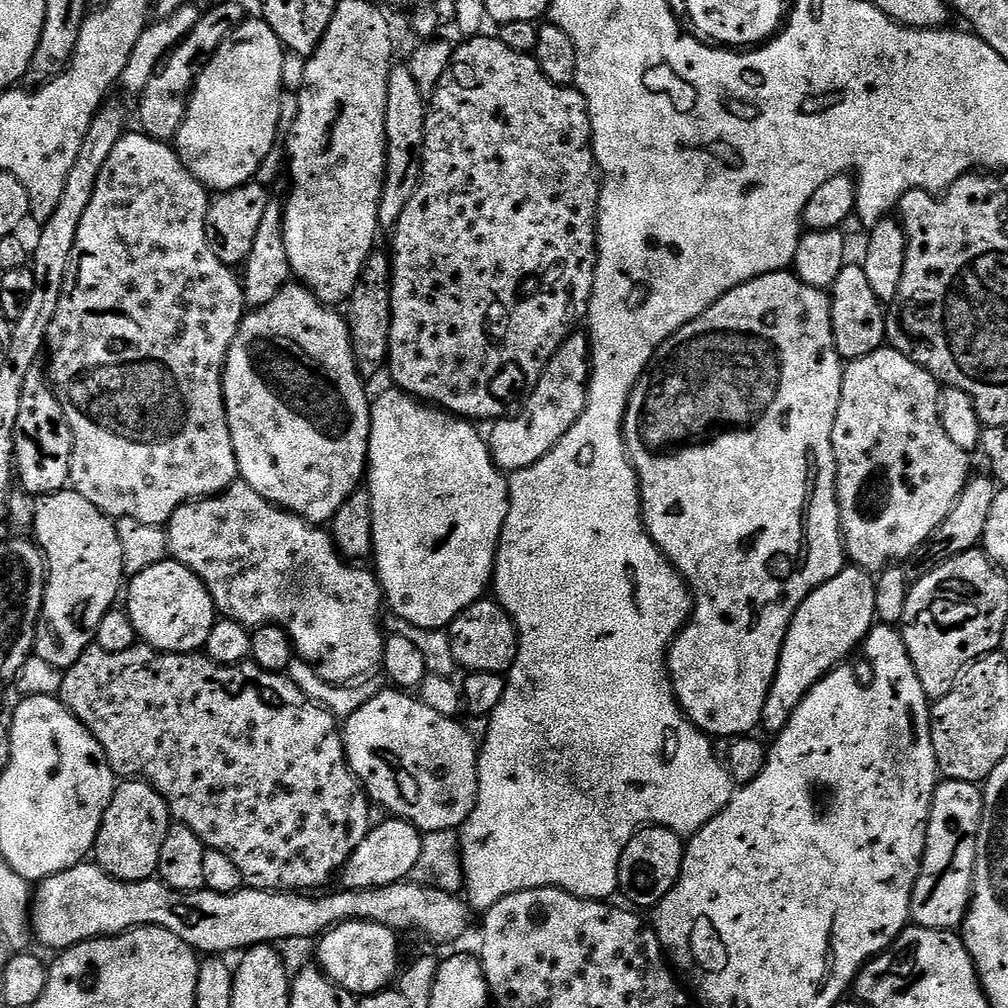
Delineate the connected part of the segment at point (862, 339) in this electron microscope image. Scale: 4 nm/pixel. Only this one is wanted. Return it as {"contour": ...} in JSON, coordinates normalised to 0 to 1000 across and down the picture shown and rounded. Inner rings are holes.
{"contour":[[[838,261],[835,272],[831,272],[831,276],[825,281],[823,297],[827,343],[831,347],[834,358],[850,357],[878,344],[881,332],[879,306],[871,296],[871,292],[867,292],[863,279],[859,277],[859,268],[856,264],[852,261]]]}

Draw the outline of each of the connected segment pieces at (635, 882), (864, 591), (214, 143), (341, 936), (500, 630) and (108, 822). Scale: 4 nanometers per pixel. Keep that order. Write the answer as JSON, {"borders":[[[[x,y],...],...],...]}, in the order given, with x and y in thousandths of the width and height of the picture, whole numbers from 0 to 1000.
{"borders":[[[[654,819],[636,821],[625,831],[613,855],[614,888],[616,890],[619,888],[628,902],[650,902],[651,898],[657,895],[657,891],[661,891],[661,887],[665,887],[667,880],[675,873],[680,840],[680,834],[666,821]]],[[[839,562],[823,577],[809,583],[803,591],[794,598],[788,613],[782,622],[780,637],[776,641],[776,649],[772,657],[772,665],[768,677],[764,681],[764,688],[760,692],[758,701],[757,725],[763,728],[774,726],[784,716],[788,704],[800,692],[800,688],[821,667],[825,667],[842,654],[845,646],[852,644],[862,627],[870,618],[869,602],[867,601],[867,589],[869,588],[869,576],[857,564],[848,562]]],[[[246,18],[234,27],[227,39],[218,43],[212,55],[197,68],[194,85],[187,100],[187,112],[177,129],[173,146],[185,169],[211,191],[227,190],[253,180],[260,159],[275,146],[278,97],[283,92],[280,79],[283,53],[282,45],[261,18]]],[[[348,913],[329,921],[316,930],[313,948],[316,959],[332,976],[337,976],[344,984],[354,989],[369,988],[382,983],[385,976],[394,971],[397,956],[397,938],[393,935],[394,926],[378,917],[368,917],[362,913]]],[[[481,593],[470,597],[470,601],[458,605],[458,609],[450,613],[442,626],[453,660],[461,668],[481,667],[500,671],[510,661],[514,651],[515,630],[506,609],[491,594]]],[[[127,772],[116,781],[101,812],[93,842],[94,856],[115,873],[149,873],[157,865],[157,847],[169,820],[165,796],[138,772]]]]}

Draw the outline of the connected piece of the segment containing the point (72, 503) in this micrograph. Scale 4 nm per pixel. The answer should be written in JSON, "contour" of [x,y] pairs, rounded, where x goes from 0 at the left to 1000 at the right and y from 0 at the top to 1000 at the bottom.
{"contour":[[[74,486],[55,488],[41,492],[35,497],[32,509],[31,527],[40,542],[44,555],[48,557],[48,576],[44,586],[44,596],[40,606],[40,615],[36,619],[36,642],[34,650],[50,657],[50,661],[65,665],[81,653],[81,649],[92,642],[97,625],[97,617],[116,598],[115,590],[120,590],[124,578],[121,541],[117,539],[117,530],[112,513],[107,512],[93,498],[85,498],[81,490]]]}

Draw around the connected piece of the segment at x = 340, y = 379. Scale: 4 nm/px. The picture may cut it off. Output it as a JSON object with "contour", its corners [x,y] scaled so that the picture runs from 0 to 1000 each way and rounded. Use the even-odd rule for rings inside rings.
{"contour":[[[287,281],[286,285],[280,287],[276,296],[264,304],[247,309],[242,318],[236,323],[236,331],[232,331],[232,339],[228,339],[228,351],[224,355],[222,364],[222,402],[226,408],[226,422],[232,438],[232,450],[238,467],[237,475],[247,480],[260,494],[264,494],[277,504],[283,504],[310,520],[324,521],[331,514],[331,510],[358,483],[363,472],[365,462],[365,436],[367,435],[367,411],[369,410],[369,397],[361,386],[362,374],[357,372],[355,363],[351,357],[349,336],[345,326],[344,316],[337,313],[332,305],[318,300],[311,290],[299,284],[297,281]]]}

